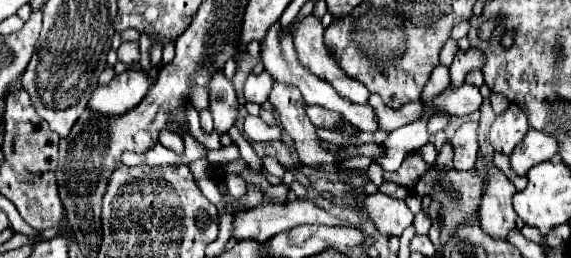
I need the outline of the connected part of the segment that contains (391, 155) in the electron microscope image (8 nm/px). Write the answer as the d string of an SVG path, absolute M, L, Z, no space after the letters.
M422 118L422 120L416 120L412 124L400 126L394 132L390 132L388 140L384 142L386 154L382 158L378 158L376 162L382 164L382 168L386 172L398 170L402 160L408 156L408 152L418 150L418 148L422 148L428 142L426 124L428 124L428 118Z

